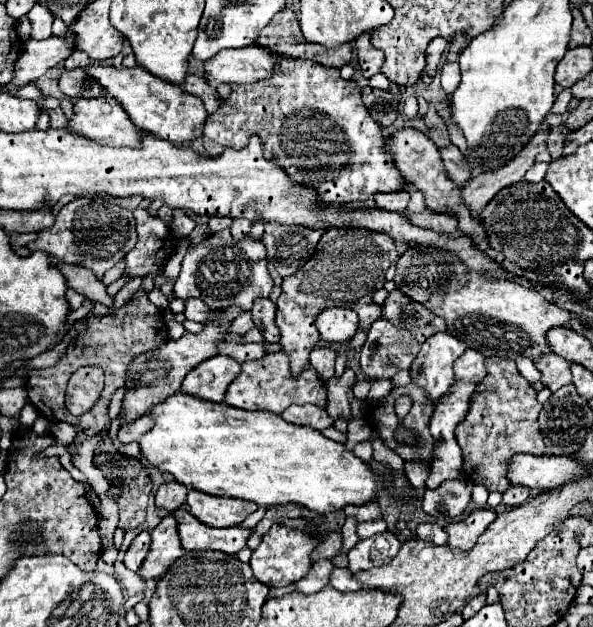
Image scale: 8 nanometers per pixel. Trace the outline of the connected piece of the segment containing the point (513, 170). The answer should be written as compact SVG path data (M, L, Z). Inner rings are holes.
M546 124L544 130L540 130L524 146L524 150L512 160L512 164L506 164L506 168L500 170L482 172L472 180L468 180L464 186L460 186L460 196L468 206L468 210L472 212L472 216L478 216L478 212L486 206L490 198L494 198L494 194L498 194L498 190L502 190L502 186L516 184L524 178L528 168L534 164L534 158L547 149L548 134L550 134L550 124Z

